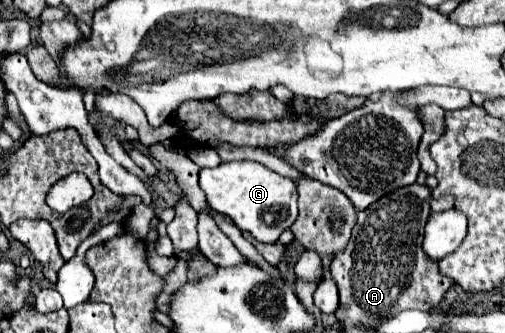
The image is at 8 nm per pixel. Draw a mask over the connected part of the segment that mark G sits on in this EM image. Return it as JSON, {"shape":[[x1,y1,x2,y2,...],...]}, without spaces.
{"shape":[[223,162,217,168,203,168,199,172,199,186,215,212,225,214,241,232,249,232,263,244,275,244,281,232,291,228,297,218,297,184,259,162]]}

